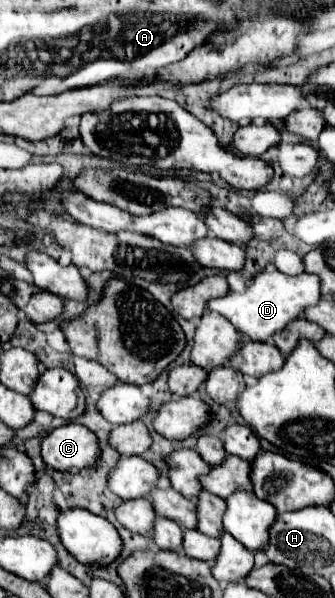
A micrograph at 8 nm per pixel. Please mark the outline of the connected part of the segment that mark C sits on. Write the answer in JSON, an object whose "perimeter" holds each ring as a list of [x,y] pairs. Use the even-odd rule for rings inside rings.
{"perimeter":[[[79,423],[61,425],[47,433],[41,441],[41,455],[45,465],[57,471],[83,469],[85,465],[93,465],[97,449],[97,437]]]}

